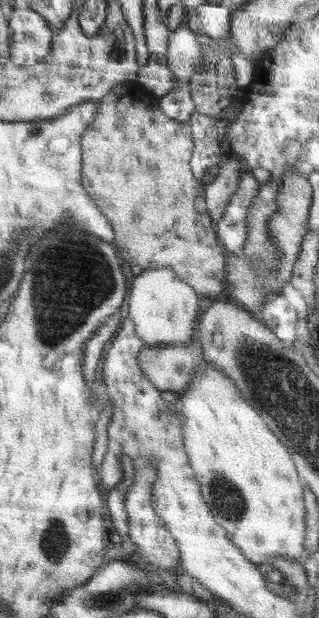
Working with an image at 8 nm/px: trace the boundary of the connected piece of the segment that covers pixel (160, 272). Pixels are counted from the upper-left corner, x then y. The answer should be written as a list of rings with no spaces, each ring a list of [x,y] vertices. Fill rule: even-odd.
[[[158,267],[143,270],[133,277],[126,313],[135,323],[135,333],[149,346],[159,343],[172,346],[189,344],[195,336],[195,322],[200,297],[189,284],[180,280],[171,268]]]

